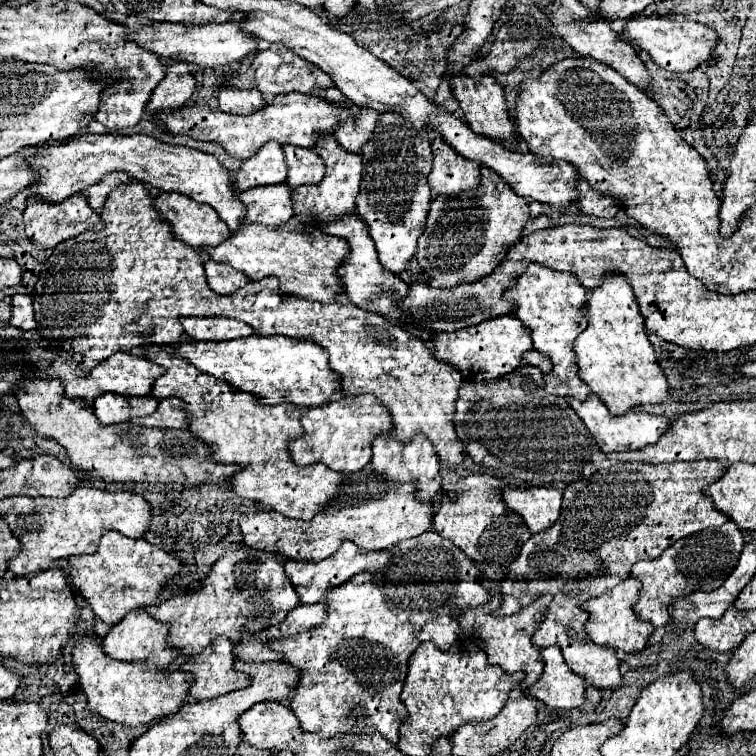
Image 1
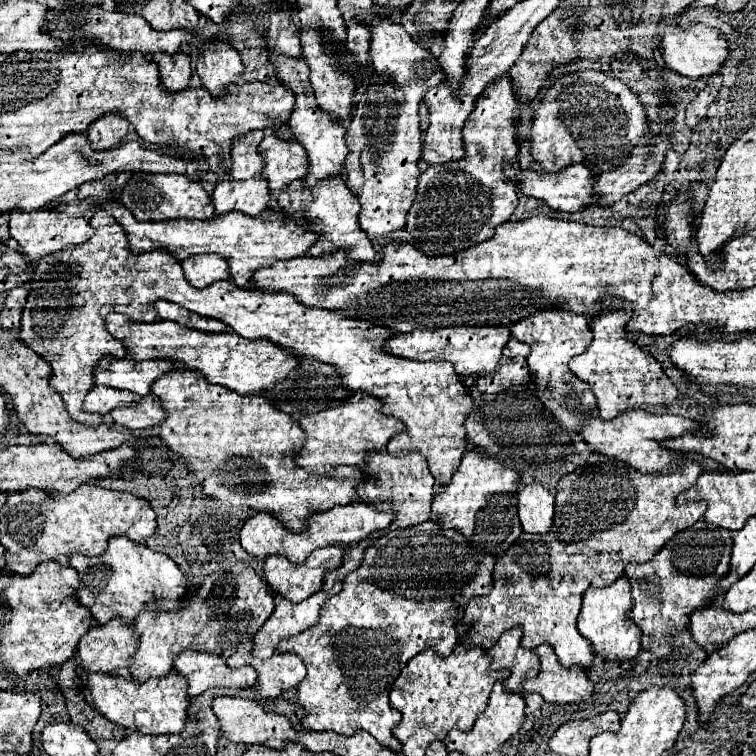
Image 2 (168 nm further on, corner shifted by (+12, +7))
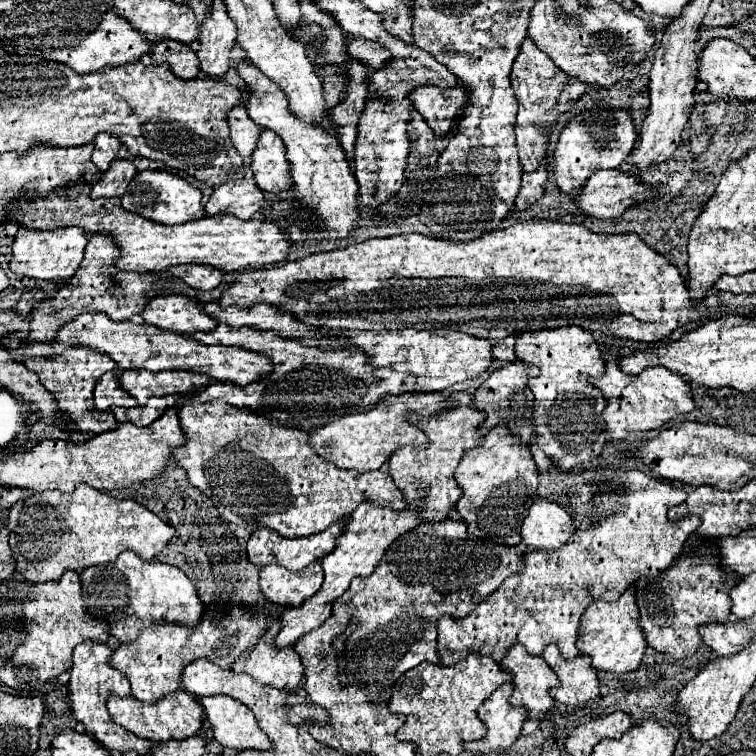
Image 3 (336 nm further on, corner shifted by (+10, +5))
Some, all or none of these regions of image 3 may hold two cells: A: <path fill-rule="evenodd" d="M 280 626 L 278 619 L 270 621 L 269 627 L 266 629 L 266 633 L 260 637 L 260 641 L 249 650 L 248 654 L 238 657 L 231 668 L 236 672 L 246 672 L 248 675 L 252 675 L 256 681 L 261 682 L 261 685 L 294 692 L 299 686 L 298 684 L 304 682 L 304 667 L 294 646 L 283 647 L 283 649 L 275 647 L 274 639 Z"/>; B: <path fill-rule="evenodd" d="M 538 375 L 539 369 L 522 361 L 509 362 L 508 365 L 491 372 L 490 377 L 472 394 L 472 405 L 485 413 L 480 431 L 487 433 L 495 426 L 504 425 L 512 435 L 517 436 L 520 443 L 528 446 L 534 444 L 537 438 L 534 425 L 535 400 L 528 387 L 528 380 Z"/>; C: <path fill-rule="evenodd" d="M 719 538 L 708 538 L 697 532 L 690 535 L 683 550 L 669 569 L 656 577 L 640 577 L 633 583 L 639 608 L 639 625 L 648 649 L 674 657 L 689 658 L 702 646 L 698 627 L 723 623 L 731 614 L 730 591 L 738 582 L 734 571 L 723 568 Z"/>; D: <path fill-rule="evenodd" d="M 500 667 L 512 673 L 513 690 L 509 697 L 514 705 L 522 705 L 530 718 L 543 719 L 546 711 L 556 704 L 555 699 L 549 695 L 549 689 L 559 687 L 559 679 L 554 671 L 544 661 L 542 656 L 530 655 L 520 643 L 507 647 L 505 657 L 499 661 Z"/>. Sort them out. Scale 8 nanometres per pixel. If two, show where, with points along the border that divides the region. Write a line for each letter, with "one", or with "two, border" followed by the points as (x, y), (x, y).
A: one
B: one
C: one
D: one

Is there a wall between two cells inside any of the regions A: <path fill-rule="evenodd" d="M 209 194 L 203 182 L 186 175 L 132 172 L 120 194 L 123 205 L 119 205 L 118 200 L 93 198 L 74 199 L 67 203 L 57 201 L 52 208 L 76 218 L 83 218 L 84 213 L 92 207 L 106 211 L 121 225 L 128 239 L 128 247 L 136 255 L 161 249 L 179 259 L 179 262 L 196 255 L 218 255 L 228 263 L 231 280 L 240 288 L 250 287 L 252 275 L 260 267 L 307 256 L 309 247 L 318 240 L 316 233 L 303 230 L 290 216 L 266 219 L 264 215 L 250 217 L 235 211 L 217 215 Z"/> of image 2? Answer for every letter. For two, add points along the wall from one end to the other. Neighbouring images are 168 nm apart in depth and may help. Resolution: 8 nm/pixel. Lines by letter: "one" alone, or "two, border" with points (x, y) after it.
A: two, border (123, 203), (141, 221), (168, 220), (173, 218), (206, 219), (212, 218), (215, 214)

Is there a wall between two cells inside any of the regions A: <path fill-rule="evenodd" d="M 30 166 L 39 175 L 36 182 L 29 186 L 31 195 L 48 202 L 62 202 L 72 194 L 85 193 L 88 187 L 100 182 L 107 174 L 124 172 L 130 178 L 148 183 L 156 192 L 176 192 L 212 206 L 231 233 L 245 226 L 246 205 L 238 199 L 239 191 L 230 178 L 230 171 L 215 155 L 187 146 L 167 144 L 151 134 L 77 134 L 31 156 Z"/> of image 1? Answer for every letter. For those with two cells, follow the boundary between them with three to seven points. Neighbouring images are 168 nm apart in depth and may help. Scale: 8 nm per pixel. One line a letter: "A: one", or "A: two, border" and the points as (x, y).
A: one

